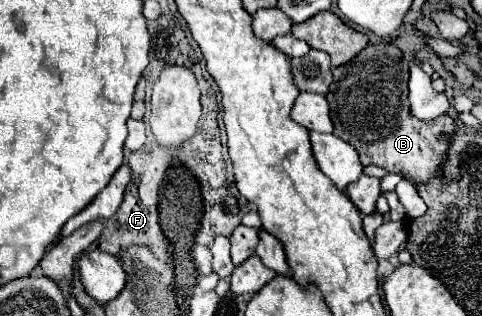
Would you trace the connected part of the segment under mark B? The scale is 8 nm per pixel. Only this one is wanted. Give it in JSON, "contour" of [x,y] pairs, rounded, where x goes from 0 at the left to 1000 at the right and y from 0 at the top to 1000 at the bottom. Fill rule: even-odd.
{"contour":[[[766,139],[749,171],[741,171],[728,196],[691,215],[691,259],[678,297],[683,335],[687,335],[687,373],[695,392],[695,430],[724,449],[749,494],[749,513],[757,525],[782,519],[795,525],[803,544],[836,544],[840,563],[857,582],[890,576],[898,570],[898,544],[915,513],[927,513],[927,468],[932,443],[911,443],[915,418],[944,418],[944,380],[927,361],[915,361],[902,380],[878,386],[853,367],[849,354],[849,316],[844,316],[844,253],[849,253],[849,196],[836,184],[836,165],[811,139]]]}

